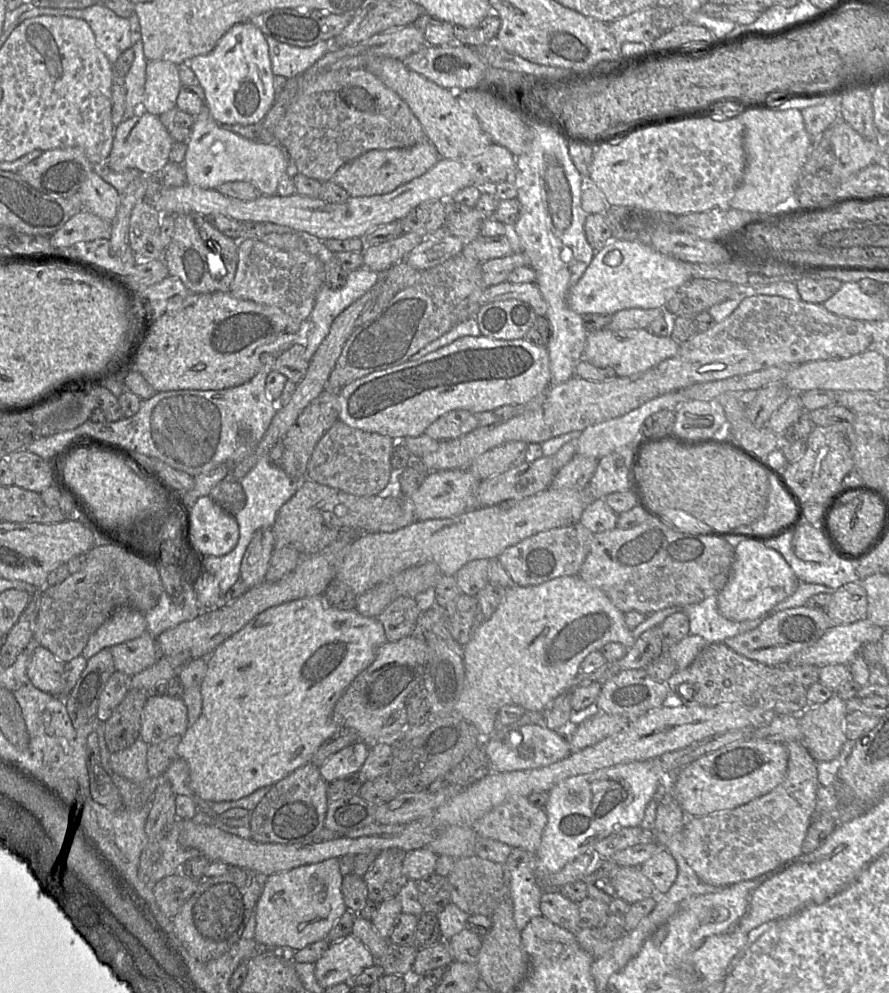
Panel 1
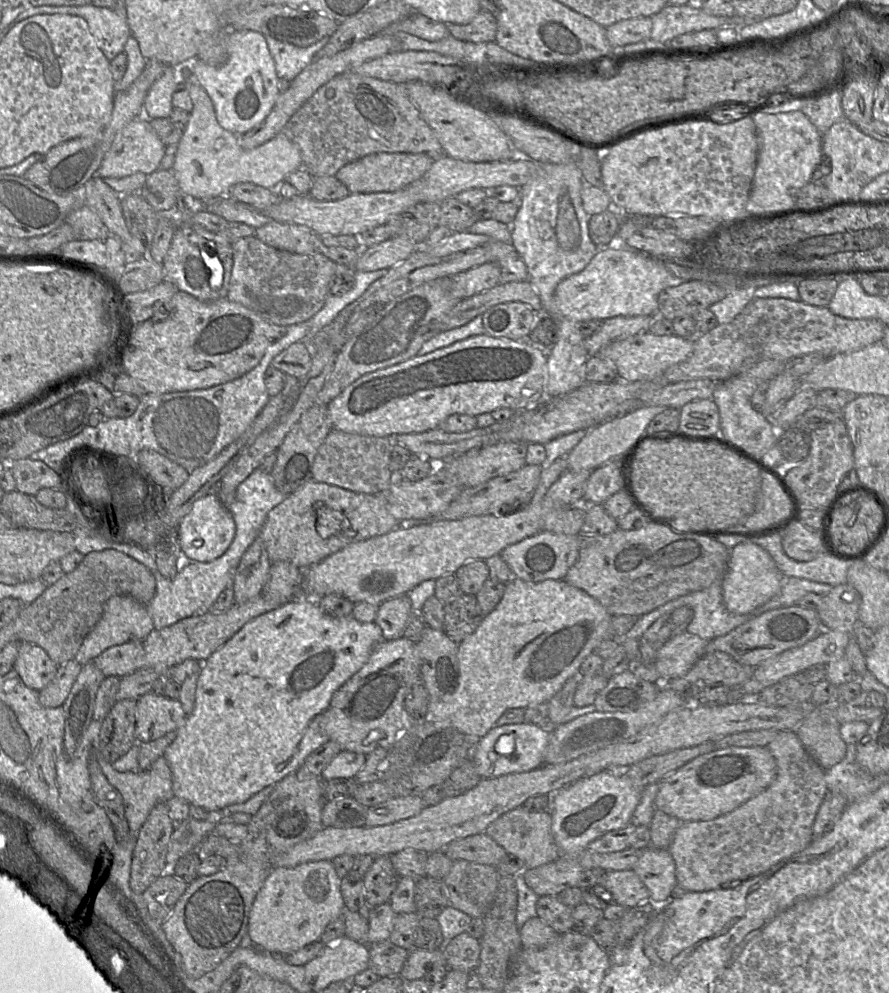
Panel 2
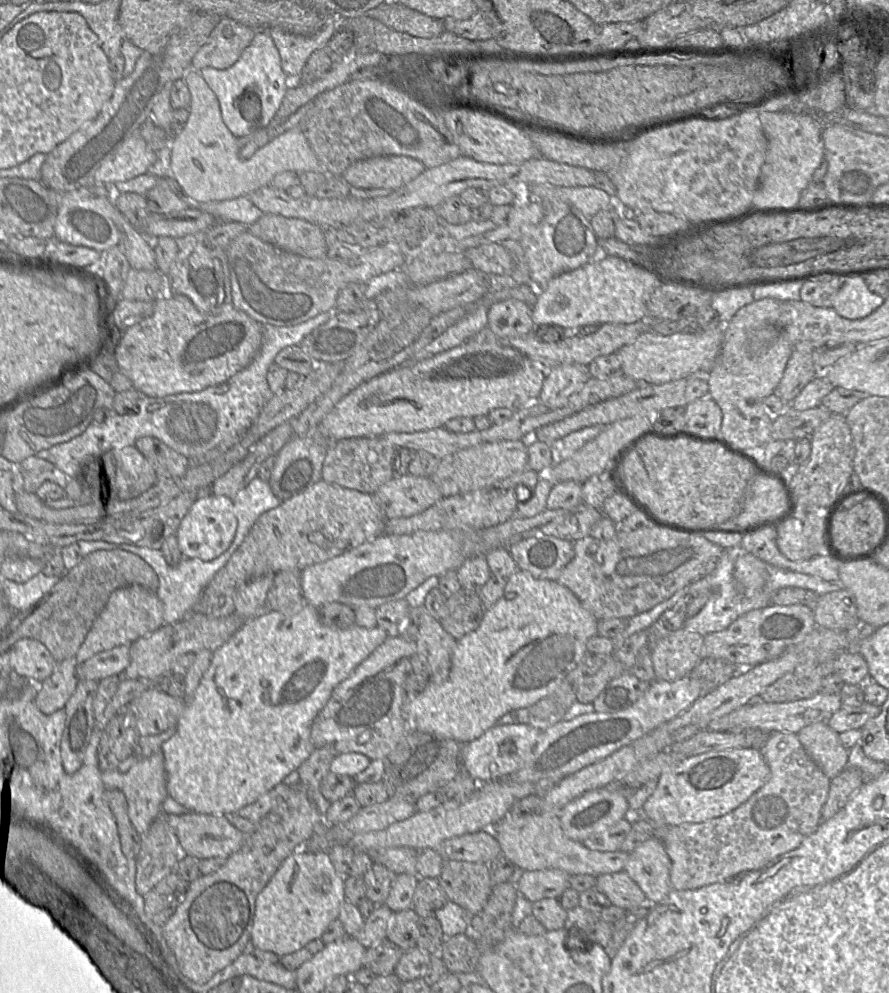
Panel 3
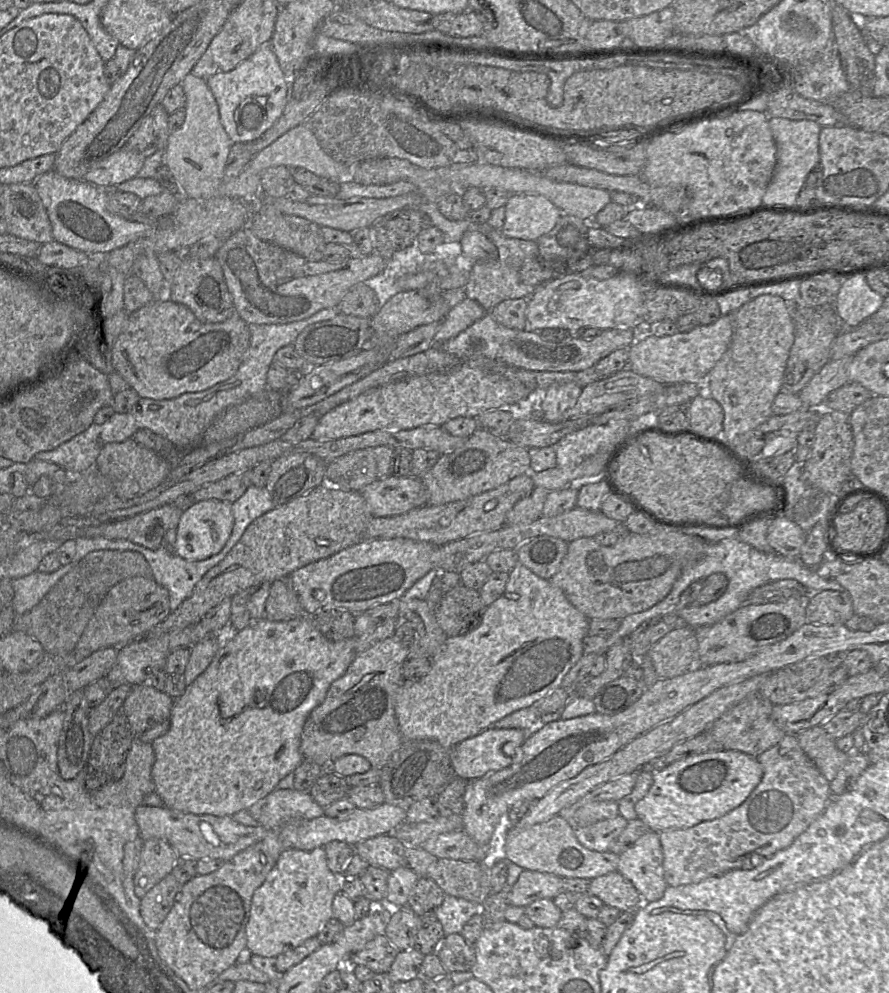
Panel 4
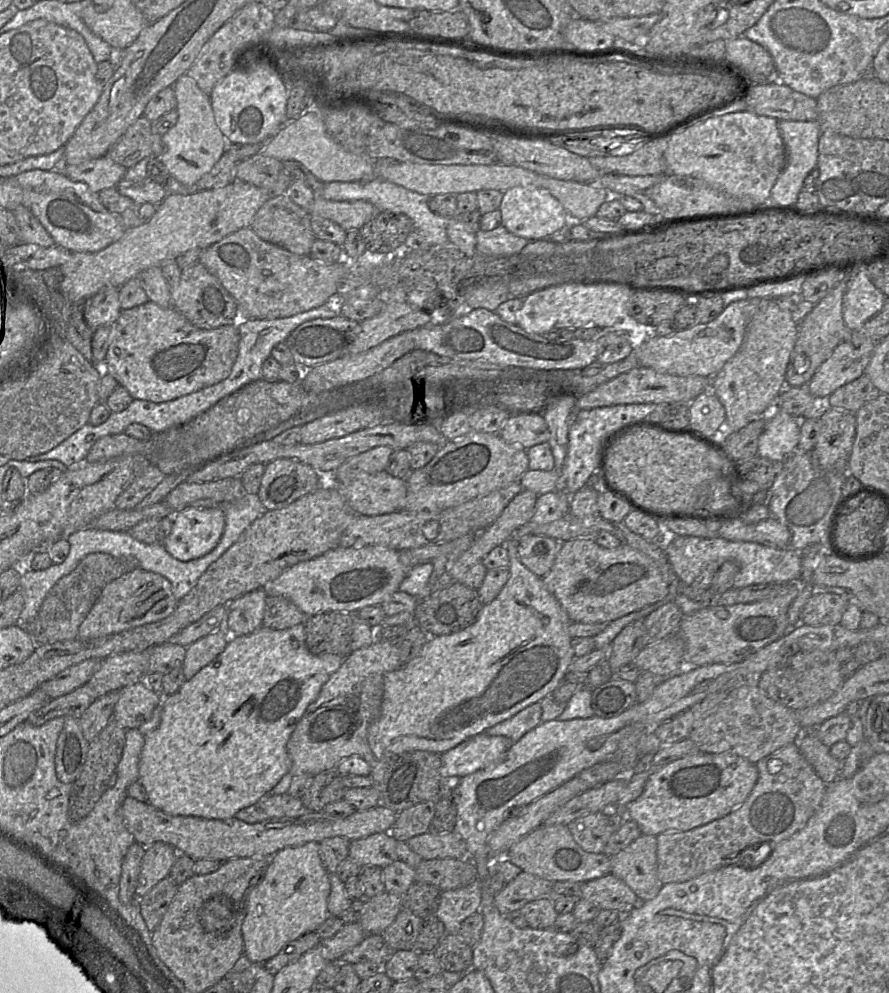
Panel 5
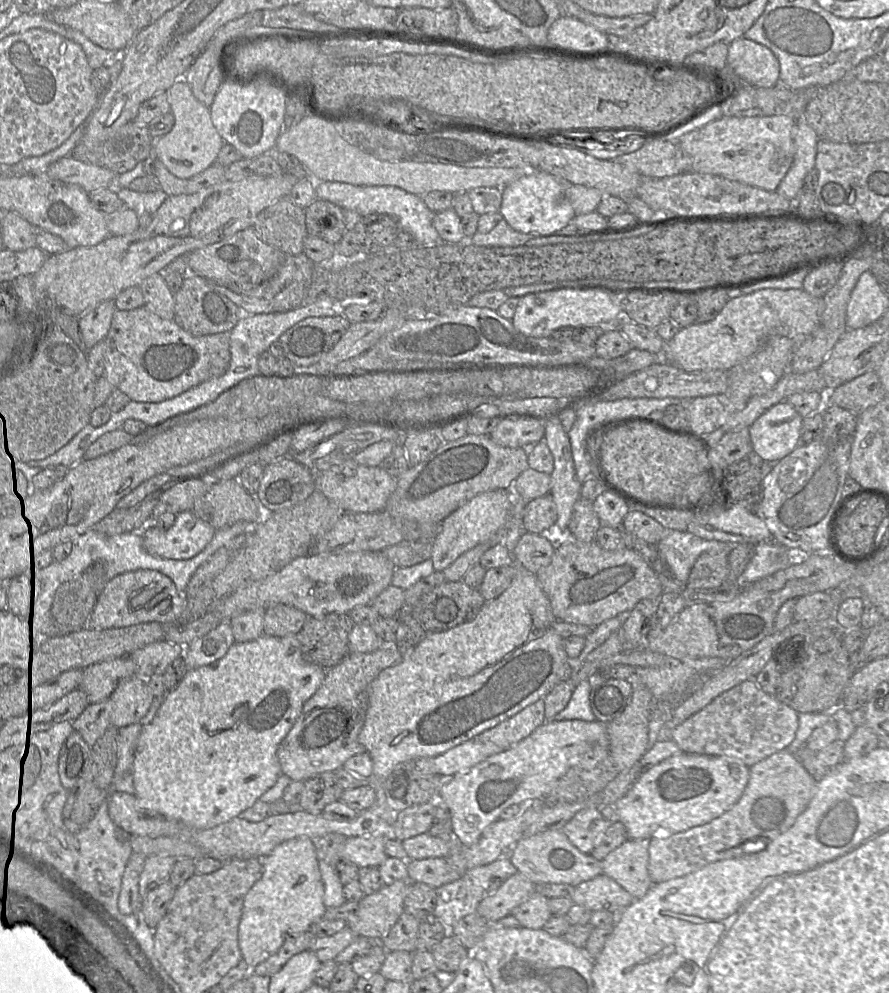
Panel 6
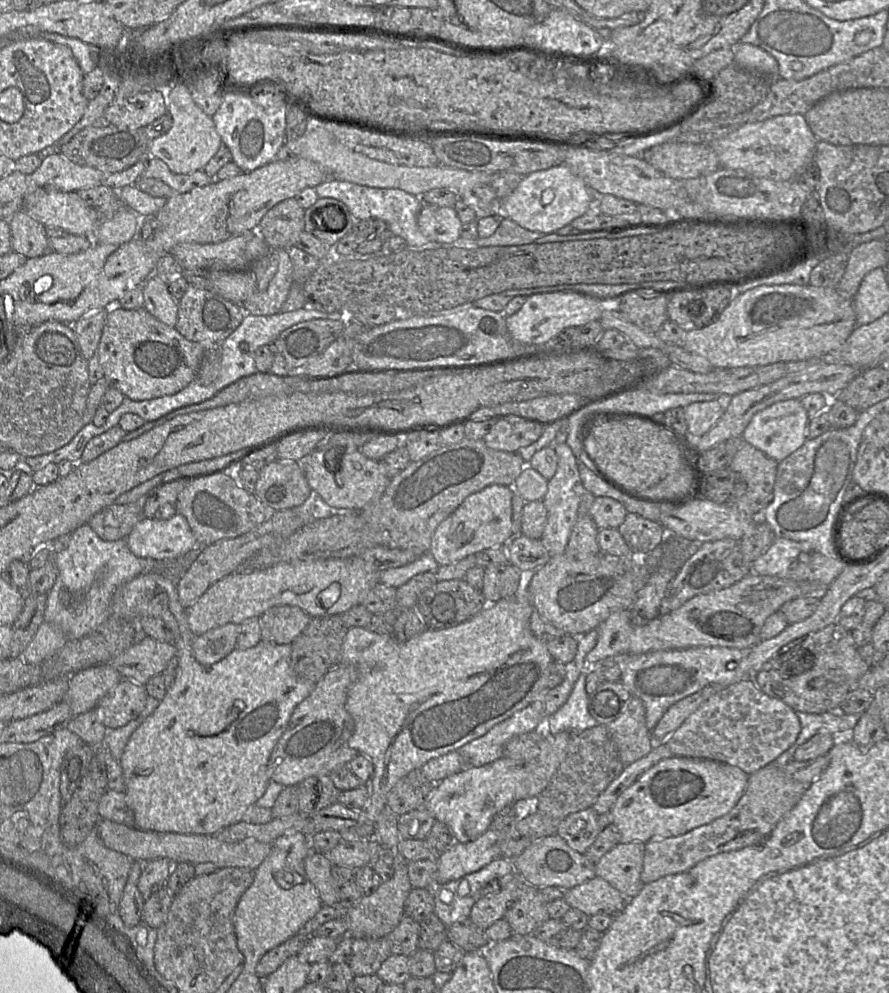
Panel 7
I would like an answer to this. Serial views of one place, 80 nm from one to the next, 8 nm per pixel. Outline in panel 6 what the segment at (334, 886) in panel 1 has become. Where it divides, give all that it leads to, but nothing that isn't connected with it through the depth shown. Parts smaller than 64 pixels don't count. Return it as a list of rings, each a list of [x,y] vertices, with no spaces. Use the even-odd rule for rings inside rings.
[[[296,837],[277,845],[263,860],[260,879],[246,894],[239,924],[239,947],[250,971],[275,954],[285,940],[305,933],[319,922],[325,911],[324,884],[319,870],[319,857],[311,838]]]

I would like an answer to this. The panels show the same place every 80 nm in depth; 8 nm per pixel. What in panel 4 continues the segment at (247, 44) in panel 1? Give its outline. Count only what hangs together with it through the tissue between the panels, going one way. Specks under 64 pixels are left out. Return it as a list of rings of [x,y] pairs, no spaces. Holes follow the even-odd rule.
[[[269,43],[262,44],[233,70],[206,79],[219,110],[220,122],[235,142],[250,142],[267,131],[281,116],[290,98],[290,87]]]

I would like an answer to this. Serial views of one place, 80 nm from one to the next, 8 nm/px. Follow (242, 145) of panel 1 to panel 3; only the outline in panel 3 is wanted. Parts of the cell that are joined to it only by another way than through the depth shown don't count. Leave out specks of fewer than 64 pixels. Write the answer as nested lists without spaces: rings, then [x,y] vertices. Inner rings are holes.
[[[190,69],[183,78],[191,95],[189,117],[183,130],[173,134],[170,169],[185,197],[192,202],[221,201],[246,196],[270,185],[273,177],[283,171],[324,171],[298,127],[269,141],[249,159],[240,159],[237,138],[225,126],[217,97],[200,72]]]

